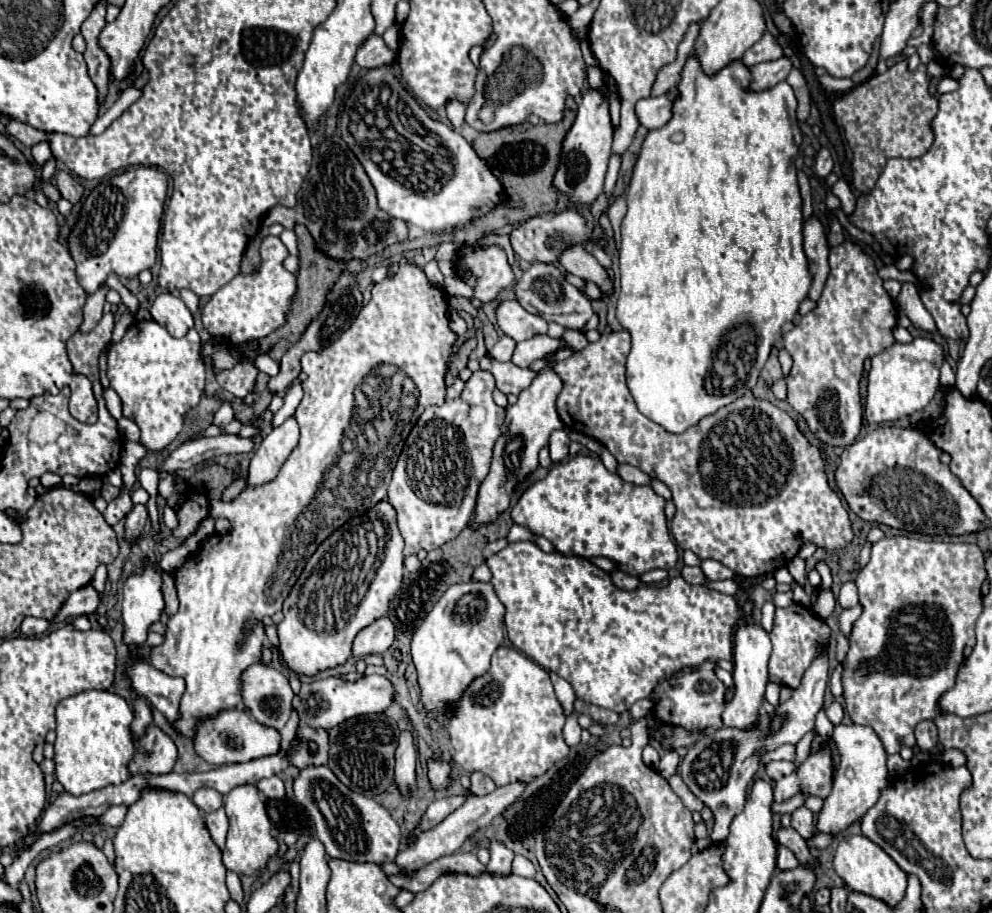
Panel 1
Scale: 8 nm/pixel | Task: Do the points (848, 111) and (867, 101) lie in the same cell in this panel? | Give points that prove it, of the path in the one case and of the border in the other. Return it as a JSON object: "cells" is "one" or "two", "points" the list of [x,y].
{"cells":"one","points":[[857,102]]}

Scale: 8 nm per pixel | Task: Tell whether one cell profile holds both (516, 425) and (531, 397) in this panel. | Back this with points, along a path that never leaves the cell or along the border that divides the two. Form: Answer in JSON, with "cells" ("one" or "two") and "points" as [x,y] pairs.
{"cells":"one","points":[[522,411]]}

